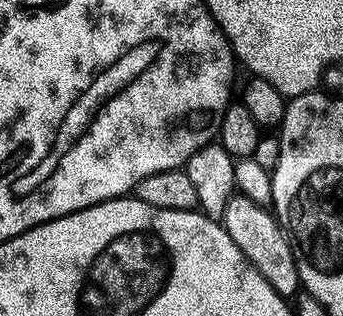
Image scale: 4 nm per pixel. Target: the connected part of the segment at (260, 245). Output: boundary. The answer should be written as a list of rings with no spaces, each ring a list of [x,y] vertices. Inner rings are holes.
[[[234,194],[227,202],[227,210],[222,214],[220,223],[225,225],[227,234],[231,234],[231,242],[239,246],[241,253],[271,282],[271,290],[286,298],[298,295],[301,288],[299,270],[295,266],[295,254],[293,246],[289,243],[289,237],[281,229],[281,223],[276,215],[266,205],[255,202],[242,194]]]

